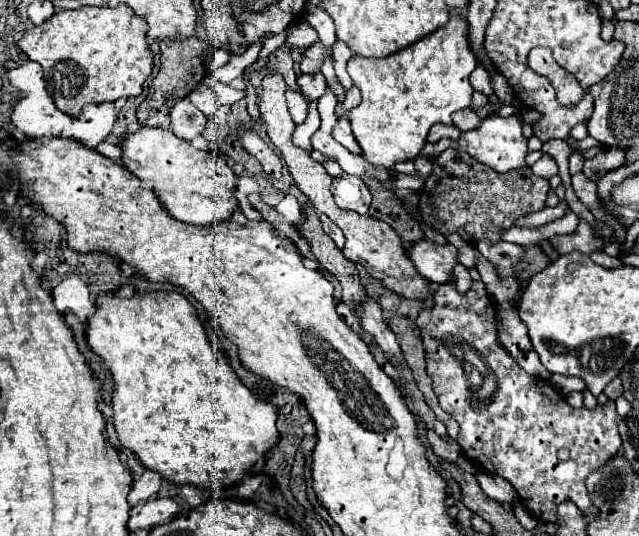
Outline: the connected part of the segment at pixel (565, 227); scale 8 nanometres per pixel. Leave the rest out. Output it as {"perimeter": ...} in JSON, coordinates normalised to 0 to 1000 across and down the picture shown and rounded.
{"perimeter":[[[889,396],[883,407],[842,425],[839,437],[842,437],[842,444],[864,444],[870,437],[895,437],[901,429],[901,422],[905,422],[905,403],[898,396]]]}

